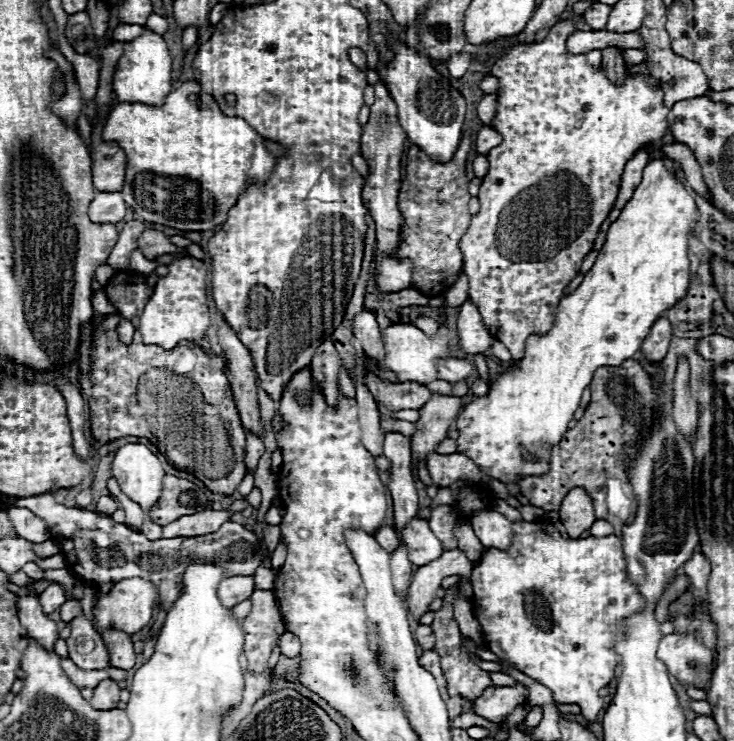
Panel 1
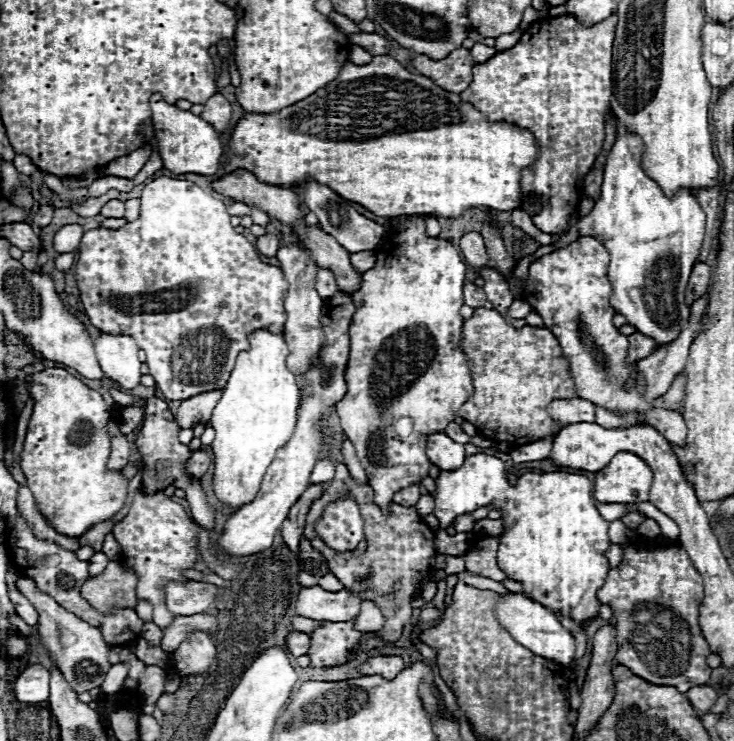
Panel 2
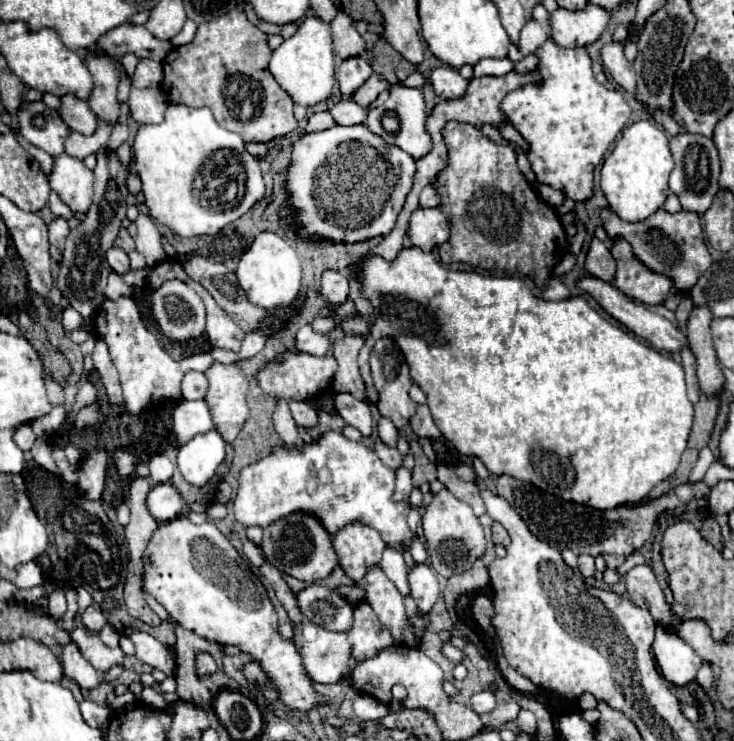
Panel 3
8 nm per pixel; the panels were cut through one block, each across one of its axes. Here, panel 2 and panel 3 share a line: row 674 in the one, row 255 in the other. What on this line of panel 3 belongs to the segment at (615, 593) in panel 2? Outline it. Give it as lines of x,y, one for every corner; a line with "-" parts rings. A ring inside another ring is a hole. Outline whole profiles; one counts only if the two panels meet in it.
604,208
600,212
600,218
602,218
604,230
608,232
610,238
624,236
632,244
634,254
646,266
650,266
654,272
660,272
660,274
672,278
672,282
676,284
678,290
690,290
712,264
712,256
706,248
704,232
702,232
700,218
696,212
680,210
676,214
670,214
660,208
652,216
648,216
646,220
632,224
632,222
618,218
618,214
612,212
610,208

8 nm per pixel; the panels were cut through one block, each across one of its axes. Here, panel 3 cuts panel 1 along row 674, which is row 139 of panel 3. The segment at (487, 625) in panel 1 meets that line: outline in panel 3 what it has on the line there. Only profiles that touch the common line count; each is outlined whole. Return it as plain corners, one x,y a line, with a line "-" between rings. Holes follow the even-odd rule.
554,40
536,50
542,70
542,86
524,86
502,100
510,124
530,142
528,160
542,184
562,190
568,198
584,202
592,196
594,168
604,152
624,130
630,106
620,90
608,90
596,82
586,48
562,48

